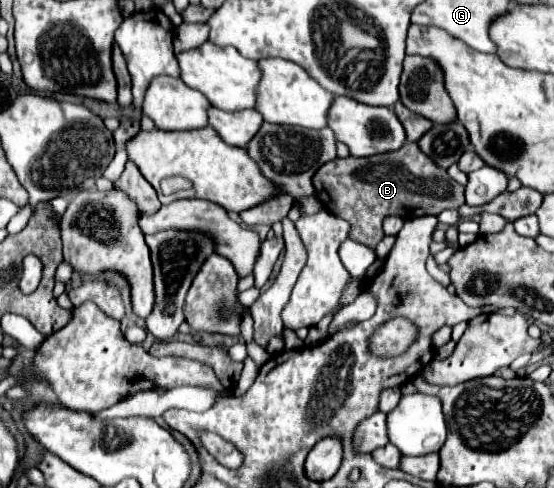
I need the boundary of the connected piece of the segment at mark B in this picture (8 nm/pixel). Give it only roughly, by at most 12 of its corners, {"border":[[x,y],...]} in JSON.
{"border":[[414,142],[336,158],[322,206],[372,250],[386,216],[458,208],[464,188]]}

